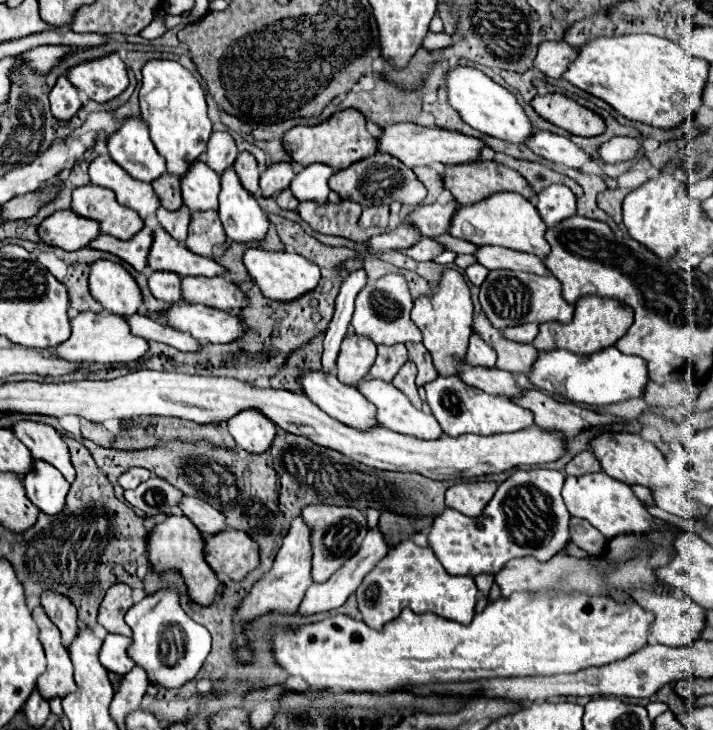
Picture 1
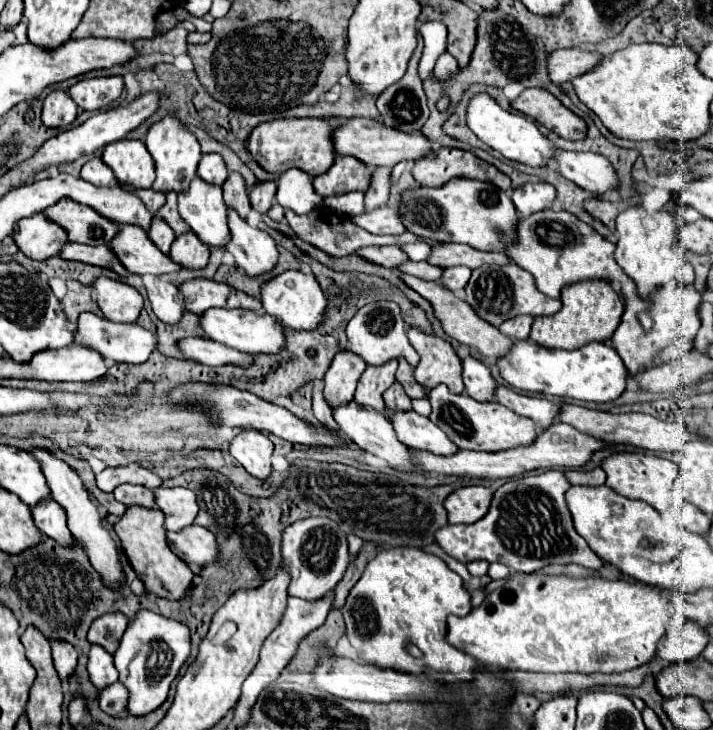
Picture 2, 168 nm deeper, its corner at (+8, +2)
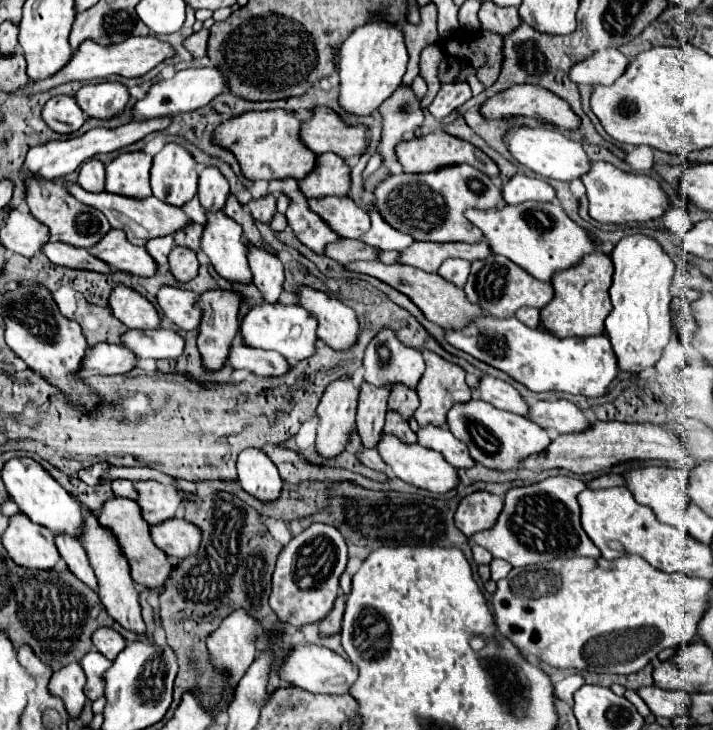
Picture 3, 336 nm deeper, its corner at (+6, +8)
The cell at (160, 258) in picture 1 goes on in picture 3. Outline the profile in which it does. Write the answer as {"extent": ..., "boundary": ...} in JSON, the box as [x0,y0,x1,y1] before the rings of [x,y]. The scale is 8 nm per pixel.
{"extent":[90,228,158,276],"boundary":[[[112,228],[96,246],[92,246],[90,252],[122,272],[138,276],[154,276],[158,272],[158,264],[154,264],[154,258],[144,250],[144,246],[130,244],[126,234],[116,228]]]}

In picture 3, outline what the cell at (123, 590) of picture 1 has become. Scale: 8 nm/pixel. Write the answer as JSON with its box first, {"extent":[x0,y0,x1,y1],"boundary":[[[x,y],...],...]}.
{"extent":[92,626,126,660],"boundary":[[[106,626],[106,628],[98,628],[98,632],[94,632],[92,642],[96,646],[96,650],[100,654],[104,654],[108,660],[114,660],[126,646],[126,640],[120,632],[116,632],[114,628]]]}

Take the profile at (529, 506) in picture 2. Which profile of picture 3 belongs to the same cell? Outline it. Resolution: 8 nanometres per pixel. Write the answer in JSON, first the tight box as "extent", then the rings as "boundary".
{"extent":[470,476,602,566],"boundary":[[[548,476],[530,486],[514,486],[504,496],[504,508],[496,524],[486,532],[470,536],[470,544],[486,548],[494,558],[508,560],[512,566],[528,566],[574,556],[600,558],[602,554],[580,526],[580,506],[576,496],[584,488],[584,482],[570,476]]]}

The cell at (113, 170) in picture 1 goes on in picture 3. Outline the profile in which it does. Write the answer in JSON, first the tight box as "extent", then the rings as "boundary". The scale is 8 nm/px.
{"extent":[78,160,104,192],"boundary":[[[88,160],[80,166],[80,174],[78,174],[78,184],[82,184],[82,188],[90,190],[90,192],[102,192],[104,190],[104,164],[100,160]]]}

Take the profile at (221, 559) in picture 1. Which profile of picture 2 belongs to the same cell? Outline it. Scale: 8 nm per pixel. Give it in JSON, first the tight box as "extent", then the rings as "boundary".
{"extent":[168,526,216,575],"boundary":[[[186,526],[180,532],[168,532],[168,546],[180,556],[197,575],[202,566],[216,560],[216,538],[202,526]]]}

